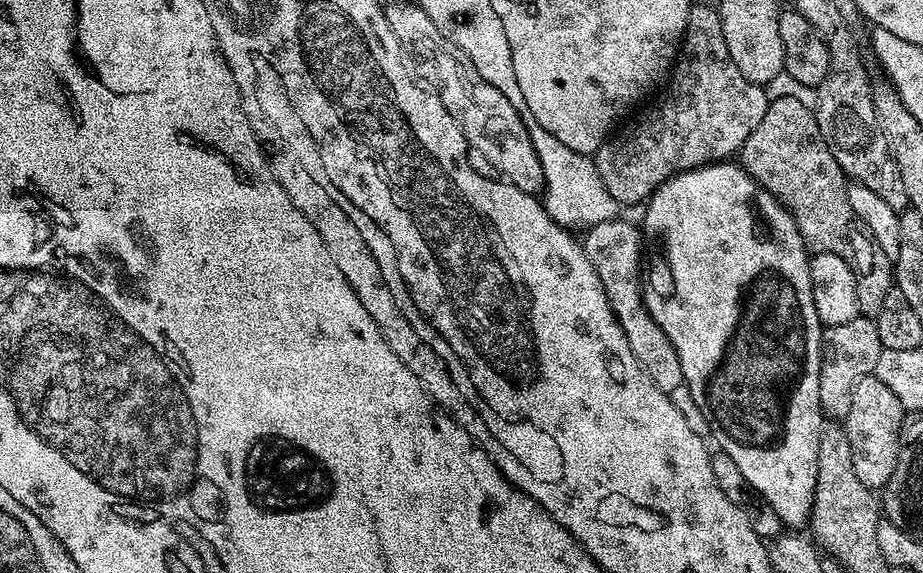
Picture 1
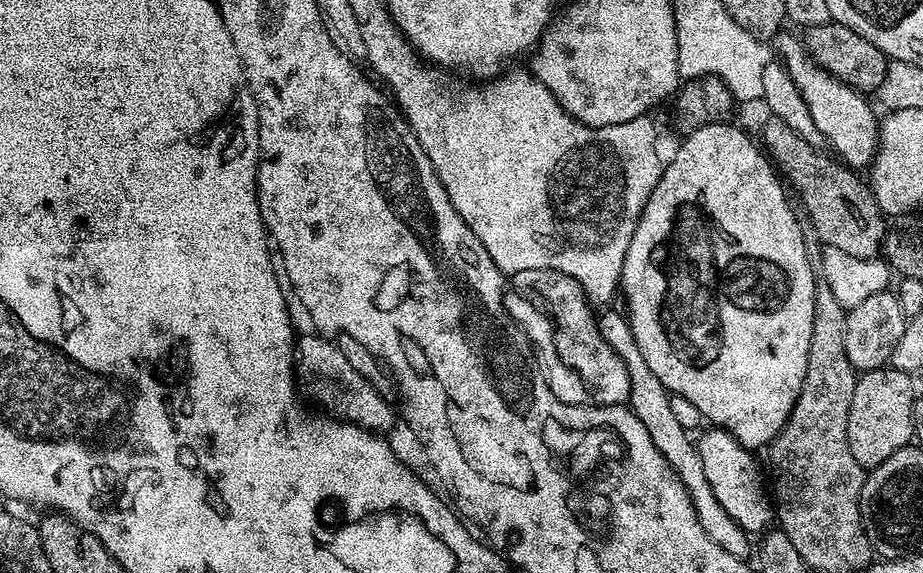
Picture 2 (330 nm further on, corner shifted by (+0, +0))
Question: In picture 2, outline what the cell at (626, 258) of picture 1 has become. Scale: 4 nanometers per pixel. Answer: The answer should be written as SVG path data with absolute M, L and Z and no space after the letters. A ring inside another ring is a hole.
M522 272L516 278L516 282L540 290L554 306L556 316L560 320L560 338L558 338L560 350L564 358L582 372L580 380L592 392L591 399L603 407L615 407L627 403L631 397L628 371L620 356L601 337L599 321L590 308L589 297L586 296L581 284L574 278L566 280L552 272Z

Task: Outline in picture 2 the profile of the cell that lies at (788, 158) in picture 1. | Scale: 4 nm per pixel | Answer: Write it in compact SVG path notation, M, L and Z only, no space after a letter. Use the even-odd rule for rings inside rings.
M777 116L768 118L764 124L764 144L767 155L775 162L790 188L792 183L791 191L800 195L799 207L802 212L804 207L803 215L806 220L808 215L807 223L816 232L821 245L842 250L853 258L874 260L881 255L886 217L880 211L869 185L863 179L860 181L853 169L817 145L806 142L798 130L790 130L790 126L786 126L786 122Z

